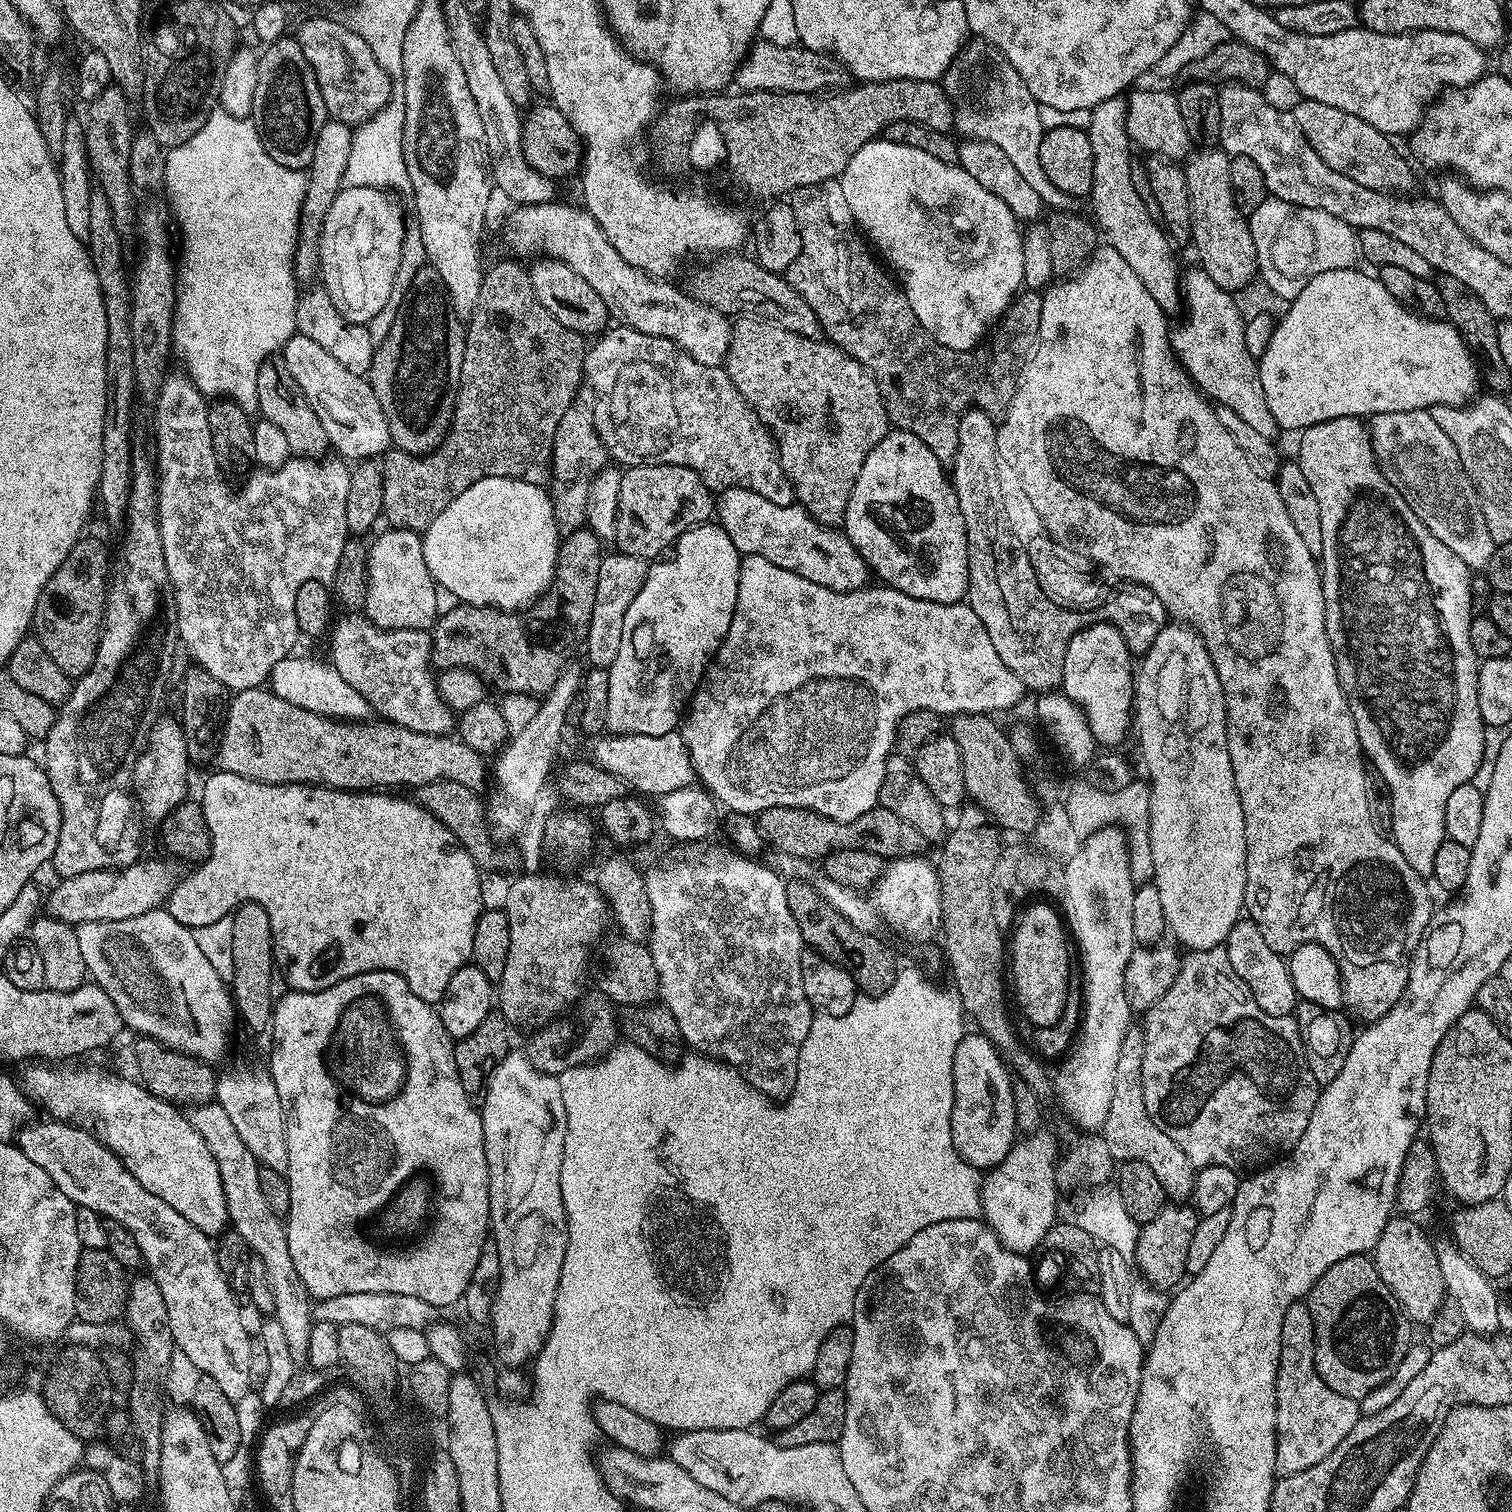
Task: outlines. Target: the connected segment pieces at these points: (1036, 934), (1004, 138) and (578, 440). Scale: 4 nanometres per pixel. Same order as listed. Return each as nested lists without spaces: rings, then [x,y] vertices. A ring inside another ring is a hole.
[[[1029,903],[1016,916],[1010,932],[1010,984],[1014,989],[1015,1003],[1016,1000],[1020,1003],[1025,1018],[1032,1023],[1031,1027],[1038,1029],[1054,1026],[1054,1022],[1062,1018],[1062,1010],[1066,1006],[1068,975],[1074,964],[1068,961],[1070,936],[1061,913],[1057,909],[1055,912],[1051,903],[1034,903]]]
[[[979,38],[969,39],[944,72],[942,87],[952,100],[955,131],[960,131],[964,140],[985,140],[998,146],[998,150],[1014,162],[1018,174],[1030,182],[1041,201],[1047,207],[1049,204],[1049,209],[1069,207],[1070,197],[1052,185],[1042,170],[1042,162],[1038,162],[1038,150],[1046,131],[1045,117],[1040,115],[1041,104],[1030,90],[1026,90],[1026,82],[1022,82],[1018,70],[1010,66],[1008,59],[993,44]]]
[[[572,403],[566,414],[562,414],[562,422],[558,422],[552,447],[550,495],[556,507],[556,523],[564,530],[580,530],[585,527],[592,477],[597,476],[610,460],[594,426],[591,407],[587,403],[580,403]]]

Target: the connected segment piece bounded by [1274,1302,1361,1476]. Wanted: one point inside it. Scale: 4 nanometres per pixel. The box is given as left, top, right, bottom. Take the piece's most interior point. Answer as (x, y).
(1311, 1419)

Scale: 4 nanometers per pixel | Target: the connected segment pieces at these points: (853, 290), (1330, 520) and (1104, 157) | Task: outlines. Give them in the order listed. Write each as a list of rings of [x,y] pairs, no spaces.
[[[798,188],[791,193],[790,203],[802,234],[802,250],[786,273],[790,286],[806,298],[810,310],[820,319],[823,335],[854,357],[876,380],[889,425],[922,438],[934,458],[951,465],[960,441],[960,419],[968,409],[981,408],[993,418],[1008,411],[1021,371],[1040,339],[1043,295],[1036,290],[1017,295],[991,333],[992,348],[955,352],[924,329],[899,287],[876,292],[880,288],[879,274],[864,268],[862,257],[844,256],[848,248],[840,237],[841,229],[830,222],[819,191]]]
[[[1343,416],[1327,420],[1303,429],[1300,440],[1300,456],[1298,463],[1306,474],[1306,482],[1310,482],[1314,490],[1314,499],[1318,501],[1318,511],[1322,517],[1322,550],[1318,554],[1320,581],[1324,591],[1324,617],[1326,618],[1326,634],[1330,638],[1332,653],[1336,659],[1336,673],[1344,696],[1348,699],[1350,714],[1354,718],[1354,726],[1358,730],[1360,749],[1364,751],[1367,763],[1385,779],[1385,784],[1392,795],[1392,827],[1390,838],[1402,850],[1402,858],[1414,866],[1419,876],[1431,877],[1434,870],[1434,854],[1438,854],[1438,846],[1446,839],[1446,798],[1450,798],[1458,786],[1471,782],[1483,760],[1484,731],[1486,725],[1479,714],[1478,684],[1476,675],[1478,661],[1474,654],[1474,646],[1470,646],[1470,622],[1474,615],[1472,609],[1472,584],[1468,581],[1470,569],[1450,550],[1450,546],[1442,546],[1434,534],[1410,510],[1410,506],[1402,498],[1402,494],[1392,483],[1380,473],[1376,455],[1372,449],[1372,440],[1363,419],[1354,416]]]
[[[1115,98],[1098,102],[1098,106],[1087,113],[1086,131],[1090,138],[1090,150],[1094,150],[1094,182],[1090,193],[1092,212],[1096,215],[1094,224],[1102,233],[1103,239],[1104,236],[1108,239],[1105,241],[1110,247],[1118,250],[1122,258],[1126,258],[1126,266],[1130,266],[1130,270],[1138,274],[1138,282],[1146,286],[1150,298],[1154,298],[1154,302],[1158,302],[1162,309],[1179,309],[1182,304],[1182,276],[1176,266],[1176,256],[1172,253],[1173,241],[1169,233],[1154,219],[1145,197],[1134,190],[1134,157],[1126,130],[1126,110],[1125,101]]]

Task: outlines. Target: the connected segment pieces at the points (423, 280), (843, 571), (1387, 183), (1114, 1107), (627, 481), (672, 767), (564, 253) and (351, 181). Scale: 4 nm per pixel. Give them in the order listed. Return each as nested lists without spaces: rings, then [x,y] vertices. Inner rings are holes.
[[[425,266],[413,271],[410,277],[412,277],[412,285],[409,286],[408,293],[405,294],[404,301],[401,302],[400,309],[397,310],[396,317],[393,318],[392,325],[389,326],[388,333],[384,336],[384,341],[381,344],[379,341],[378,347],[375,349],[370,369],[370,383],[388,419],[393,445],[401,452],[409,452],[415,456],[425,456],[427,452],[432,452],[440,447],[448,434],[448,427],[452,424],[452,410],[456,406],[456,392],[452,390],[459,389],[460,386],[460,371],[464,361],[464,336],[462,335],[461,317],[457,316],[452,308],[452,299],[448,297],[448,291],[438,274],[438,270]],[[444,387],[452,389],[450,392],[444,392]]]
[[[725,488],[718,496],[718,523],[726,530],[726,534],[730,534],[730,542],[734,542],[741,557],[761,556],[766,558],[766,562],[774,562],[774,566],[782,566],[782,570],[790,570],[802,578],[810,578],[810,582],[818,582],[818,586],[826,586],[826,590],[857,592],[869,583],[868,563],[862,554],[856,552],[856,547],[843,531],[836,526],[818,523],[799,502],[777,506],[770,502],[770,498],[762,498],[762,494],[754,494],[752,490]]]
[[[1303,98],[1292,111],[1294,122],[1302,130],[1306,142],[1330,166],[1330,170],[1338,170],[1338,174],[1346,174],[1358,186],[1366,186],[1370,190],[1378,190],[1389,194],[1408,194],[1416,184],[1416,176],[1404,156],[1395,148],[1393,141],[1383,132],[1374,130],[1370,122],[1362,122],[1362,118],[1354,118],[1354,114],[1346,114],[1346,110],[1337,110],[1335,106],[1326,106],[1326,102],[1314,102]]]
[[[1131,1026],[1126,1030],[1126,1038],[1122,1038],[1122,1051],[1118,1053],[1118,1074],[1114,1074],[1114,1098],[1110,1098],[1110,1114],[1106,1114],[1106,1122],[1102,1135],[1106,1146],[1110,1146],[1113,1161],[1141,1160],[1154,1170],[1158,1182],[1162,1182],[1165,1197],[1176,1202],[1184,1202],[1192,1195],[1192,1187],[1196,1181],[1197,1169],[1193,1168],[1190,1158],[1182,1154],[1182,1150],[1158,1126],[1154,1126],[1154,1118],[1146,1114],[1146,1098],[1142,1098],[1142,1054],[1146,1054],[1144,1029]]]
[[[642,462],[622,475],[614,544],[627,556],[652,562],[663,557],[683,532],[697,524],[709,523],[713,516],[714,496],[700,473],[686,466]]]
[[[679,731],[657,736],[618,736],[604,734],[592,748],[591,759],[596,767],[617,776],[629,789],[637,788],[645,797],[659,798],[674,790],[693,787],[697,779],[696,771],[688,748],[684,745]]]
[[[560,203],[525,204],[515,209],[508,224],[508,244],[517,252],[515,255],[562,261],[597,292],[621,325],[674,342],[681,352],[690,354],[702,366],[721,367],[730,350],[733,321],[710,305],[701,304],[687,291],[679,292],[672,282],[647,276],[630,266],[610,246],[606,234],[602,234],[598,222],[594,222],[587,210]]]
[[[393,98],[388,105],[378,114],[374,114],[367,122],[355,129],[352,138],[352,149],[350,150],[349,162],[346,166],[344,184],[350,188],[366,186],[367,188],[378,188],[381,190],[391,189],[393,193],[409,191],[408,170],[404,166],[404,102],[403,99]]]

